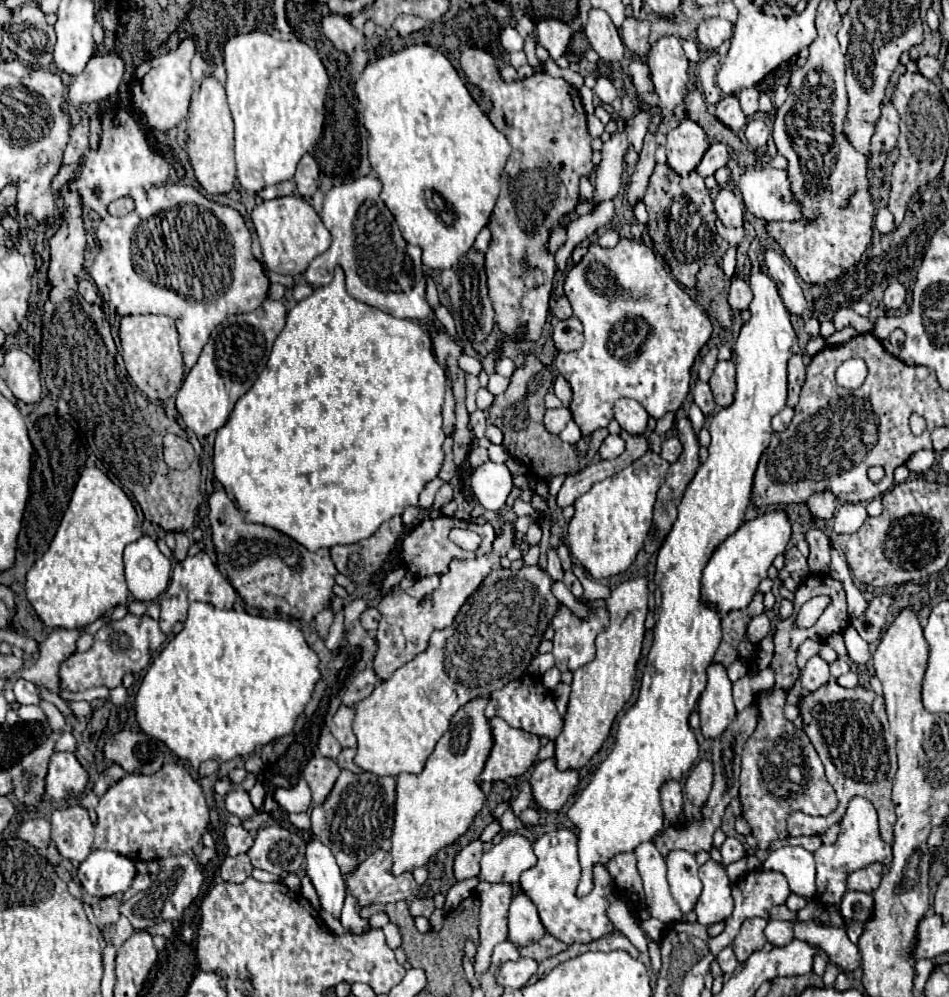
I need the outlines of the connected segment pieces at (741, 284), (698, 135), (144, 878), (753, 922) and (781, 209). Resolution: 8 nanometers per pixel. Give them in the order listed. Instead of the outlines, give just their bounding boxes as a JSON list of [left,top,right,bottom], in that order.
[[728,278,752,312],[666,120,710,178],[124,874,152,900],[732,918,768,962],[738,168,800,220]]

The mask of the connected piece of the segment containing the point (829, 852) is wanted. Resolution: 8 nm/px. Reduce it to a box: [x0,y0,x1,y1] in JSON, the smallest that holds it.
[814,798,892,906]

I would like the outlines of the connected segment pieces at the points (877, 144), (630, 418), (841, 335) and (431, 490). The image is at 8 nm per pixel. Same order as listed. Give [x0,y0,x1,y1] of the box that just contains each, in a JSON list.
[[870,104,898,154],[614,398,648,436],[826,328,858,346],[418,478,444,512]]

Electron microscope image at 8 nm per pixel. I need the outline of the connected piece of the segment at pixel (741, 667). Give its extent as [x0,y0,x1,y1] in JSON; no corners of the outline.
[726,660,748,682]

